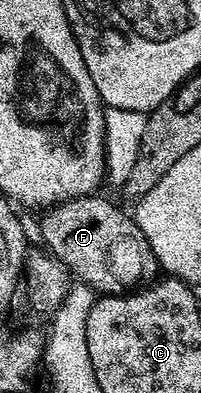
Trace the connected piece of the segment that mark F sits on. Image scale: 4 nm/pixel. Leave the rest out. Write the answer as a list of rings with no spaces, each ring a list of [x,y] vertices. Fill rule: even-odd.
[[[100,193],[57,203],[56,206],[47,208],[41,215],[44,215],[40,219],[40,235],[45,243],[43,246],[53,259],[58,260],[81,284],[92,288],[94,292],[100,295],[122,295],[139,288],[145,280],[152,281],[157,278],[156,258],[142,229],[138,229],[135,218],[129,212],[127,215],[126,212],[119,211],[110,200],[103,199]]]

